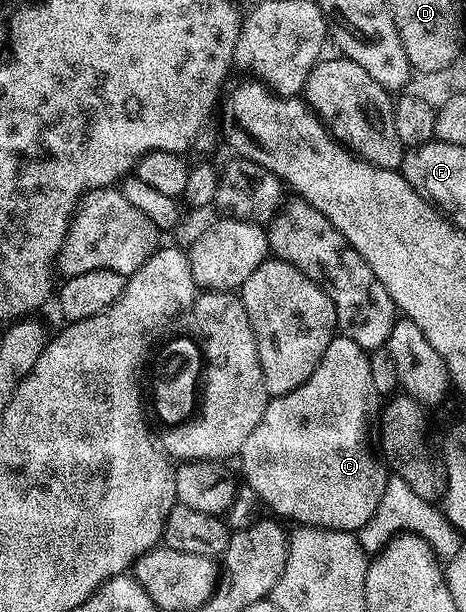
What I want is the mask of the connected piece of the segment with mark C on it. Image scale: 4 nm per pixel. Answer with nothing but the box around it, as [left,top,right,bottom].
[240,334,388,533]

